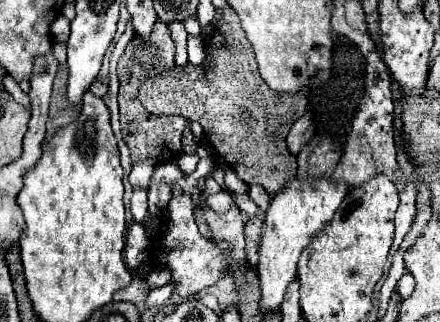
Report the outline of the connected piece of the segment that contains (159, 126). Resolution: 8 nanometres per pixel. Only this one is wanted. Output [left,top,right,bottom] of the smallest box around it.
[117,19,187,163]

